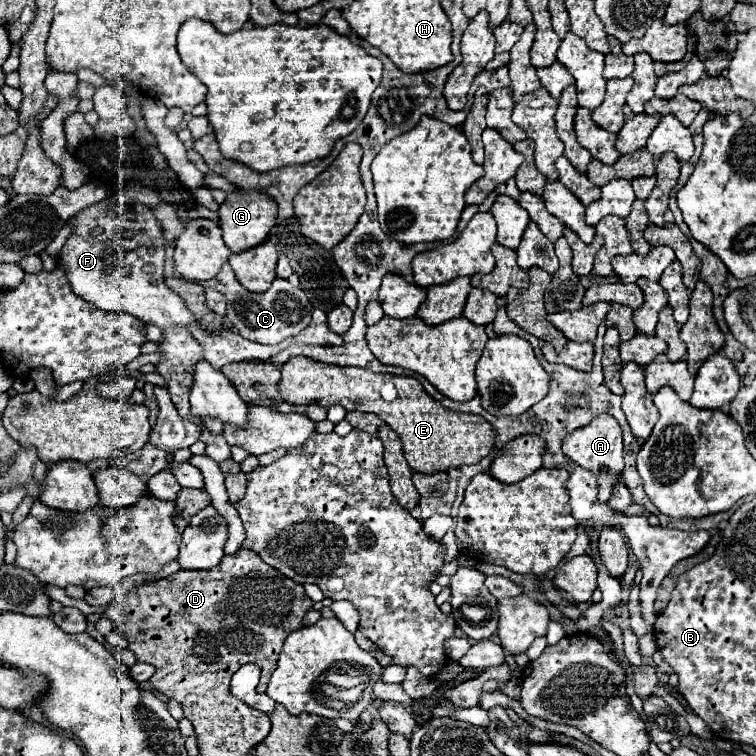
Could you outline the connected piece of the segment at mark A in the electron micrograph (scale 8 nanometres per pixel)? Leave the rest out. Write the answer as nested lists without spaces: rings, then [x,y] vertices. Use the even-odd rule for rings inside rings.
[[[600,415],[600,417],[592,419],[590,425],[568,433],[564,437],[562,451],[570,461],[574,461],[576,465],[580,465],[596,475],[596,479],[598,479],[598,497],[596,499],[606,501],[612,495],[614,483],[620,479],[620,471],[624,469],[622,431],[620,431],[620,425],[616,423],[616,419],[612,419],[610,415]]]

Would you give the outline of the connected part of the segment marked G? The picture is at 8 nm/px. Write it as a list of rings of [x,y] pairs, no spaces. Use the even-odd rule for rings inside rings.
[[[236,191],[226,197],[226,201],[220,205],[220,229],[224,235],[224,243],[230,247],[232,253],[242,253],[246,249],[252,249],[268,239],[270,229],[276,225],[276,203],[258,191]]]

